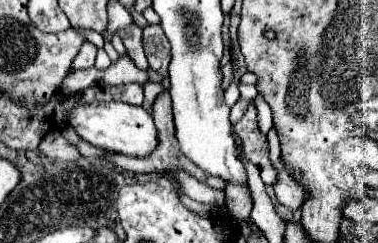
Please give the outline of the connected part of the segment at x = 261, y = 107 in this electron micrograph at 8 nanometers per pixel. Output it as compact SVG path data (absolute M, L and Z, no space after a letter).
M260 94L256 96L256 109L258 112L259 129L261 129L261 132L266 136L273 124L272 112Z

